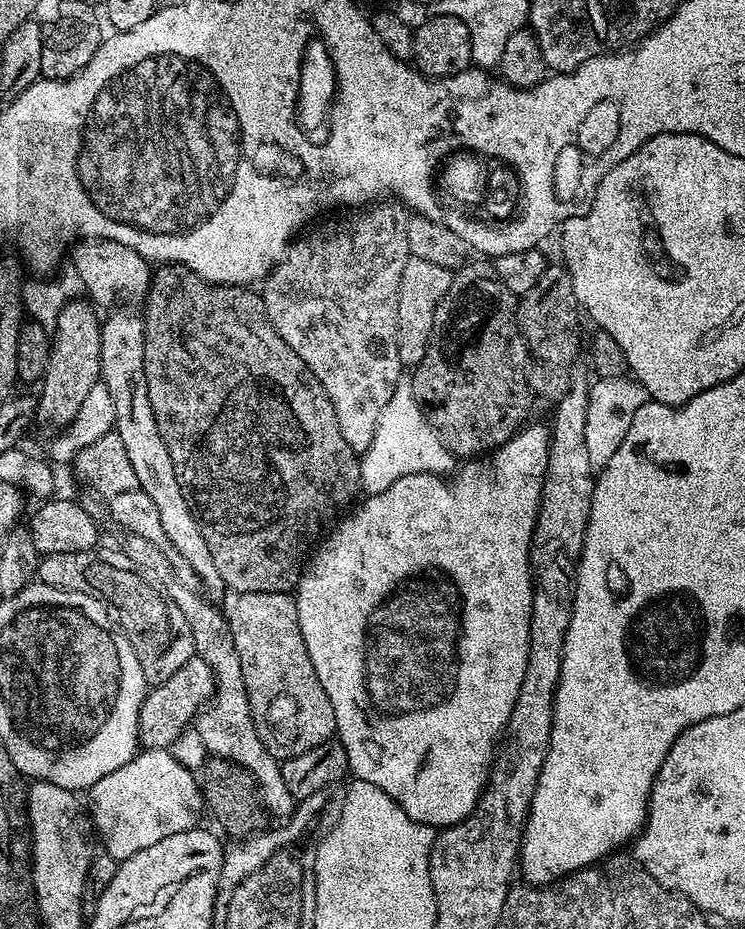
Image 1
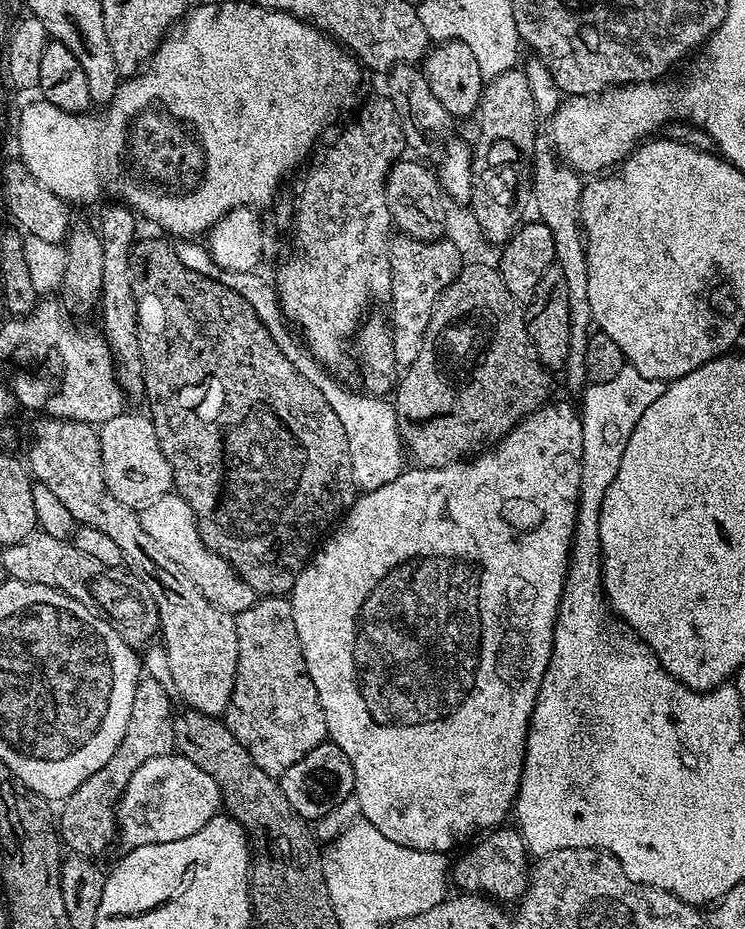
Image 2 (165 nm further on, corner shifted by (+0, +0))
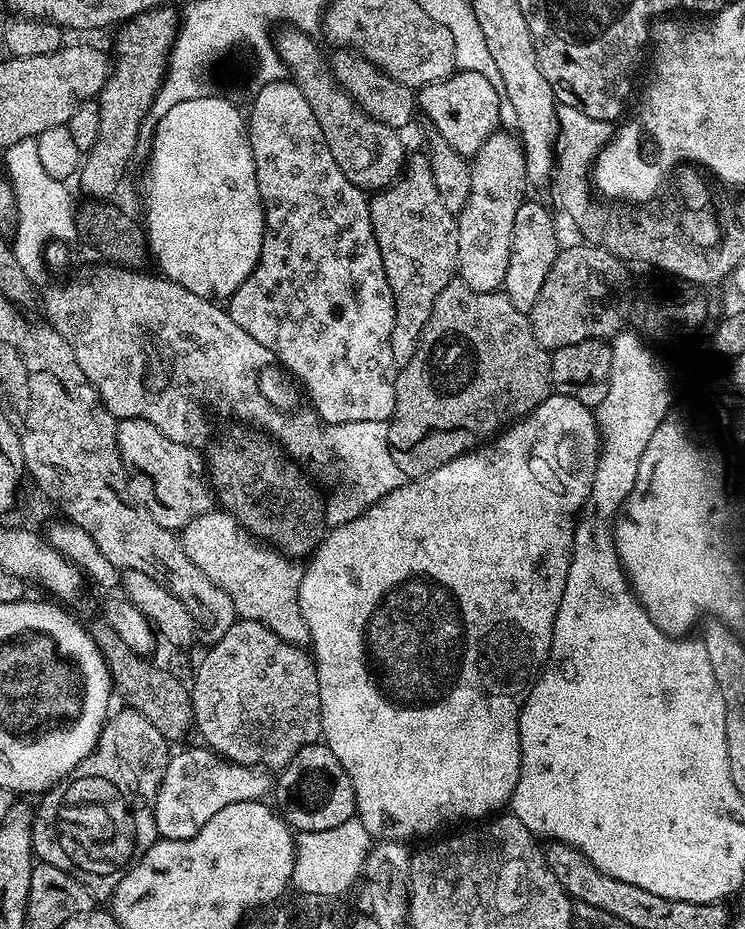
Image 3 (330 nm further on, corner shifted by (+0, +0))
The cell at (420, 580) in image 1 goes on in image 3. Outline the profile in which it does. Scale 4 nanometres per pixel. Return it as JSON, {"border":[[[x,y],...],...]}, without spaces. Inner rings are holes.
{"border":[[[549,394],[549,396],[547,396],[547,397],[546,397],[546,398],[545,398],[545,399],[544,399],[544,400],[543,400],[543,402],[542,402],[542,403],[540,403],[540,404],[539,404],[539,406],[538,406],[538,407],[537,407],[537,408],[535,408],[535,409],[534,409],[534,410],[533,410],[533,411],[532,411],[532,412],[530,412],[530,413],[528,413],[528,415],[526,415],[526,416],[524,416],[524,417],[523,417],[523,418],[522,418],[522,419],[521,419],[521,420],[518,420],[518,421],[515,421],[515,423],[513,423],[513,424],[512,424],[512,425],[511,425],[511,426],[509,426],[509,427],[507,427],[507,428],[505,428],[505,429],[503,429],[503,431],[501,431],[501,432],[500,432],[500,433],[499,433],[499,435],[497,435],[497,436],[496,436],[496,437],[495,437],[495,439],[493,439],[493,440],[492,440],[492,441],[491,441],[491,442],[488,442],[488,443],[485,443],[485,444],[484,444],[484,445],[483,445],[483,446],[481,446],[481,447],[479,447],[479,448],[477,448],[477,449],[475,449],[475,450],[473,450],[473,451],[471,451],[471,452],[465,452],[465,453],[464,453],[464,455],[462,455],[462,456],[459,456],[459,457],[458,457],[458,458],[454,458],[454,459],[453,459],[453,460],[451,460],[451,461],[450,461],[450,462],[446,462],[446,463],[445,463],[445,464],[443,464],[443,465],[442,465],[442,466],[438,466],[438,467],[437,467],[437,468],[435,468],[435,469],[434,469],[434,471],[433,471],[433,472],[431,472],[431,473],[430,473],[430,474],[426,474],[426,475],[425,475],[425,476],[417,476],[417,477],[415,477],[415,478],[412,478],[412,479],[409,479],[409,480],[408,480],[408,481],[407,481],[407,483],[404,483],[404,484],[403,484],[403,485],[401,485],[401,487],[400,487],[400,488],[398,488],[398,489],[395,489],[395,490],[394,490],[394,491],[393,491],[393,492],[392,492],[392,493],[388,493],[388,494],[386,494],[386,495],[385,495],[385,496],[384,496],[384,497],[383,497],[383,498],[381,498],[381,499],[380,499],[380,500],[378,500],[378,501],[376,501],[376,502],[374,502],[374,503],[373,503],[373,504],[372,504],[372,505],[370,505],[370,506],[369,506],[369,507],[368,507],[368,508],[367,508],[367,509],[365,509],[365,511],[364,511],[364,512],[362,512],[362,513],[361,513],[361,515],[360,515],[360,516],[358,516],[358,517],[356,517],[356,518],[354,518],[354,520],[353,520],[353,521],[350,521],[350,522],[346,522],[346,524],[345,524],[345,525],[342,525],[342,526],[338,526],[338,527],[337,527],[337,528],[333,528],[333,529],[331,529],[331,531],[329,531],[329,532],[328,532],[328,533],[327,533],[327,535],[325,535],[325,536],[324,536],[324,537],[323,537],[323,539],[321,539],[321,542],[320,542],[320,545],[318,545],[318,547],[317,547],[317,548],[316,548],[316,550],[315,550],[315,552],[313,552],[313,553],[312,553],[312,555],[311,555],[311,557],[310,557],[310,559],[309,559],[309,560],[308,560],[308,561],[307,561],[307,564],[306,564],[306,565],[305,565],[305,567],[304,567],[304,573],[303,573],[303,574],[302,574],[302,586],[301,586],[301,587],[300,587],[300,589],[299,589],[299,590],[298,590],[298,598],[299,598],[299,599],[300,599],[300,609],[301,609],[301,610],[302,610],[302,618],[306,618],[306,626],[307,626],[307,627],[308,627],[308,639],[309,639],[309,641],[310,641],[310,652],[311,652],[311,655],[312,655],[312,656],[313,656],[313,657],[314,657],[314,659],[315,659],[315,661],[316,661],[316,669],[317,669],[317,670],[318,670],[318,686],[319,686],[319,687],[320,687],[320,731],[321,731],[321,733],[322,733],[322,740],[323,740],[323,743],[325,743],[325,744],[327,744],[327,746],[328,746],[328,748],[329,748],[329,749],[330,749],[330,751],[331,751],[331,752],[332,752],[332,753],[333,753],[333,754],[334,754],[334,758],[338,758],[338,762],[342,762],[342,766],[343,766],[343,767],[344,767],[344,769],[345,769],[345,770],[346,770],[346,774],[347,774],[347,775],[348,775],[348,777],[349,777],[349,778],[350,778],[350,782],[351,782],[351,783],[352,783],[352,785],[353,785],[353,786],[354,786],[354,798],[355,798],[355,799],[356,799],[356,816],[357,816],[357,817],[359,817],[359,818],[360,818],[360,820],[361,820],[361,822],[362,822],[362,825],[363,825],[363,826],[366,826],[366,830],[368,830],[368,831],[369,831],[369,834],[370,834],[370,836],[371,836],[371,837],[372,837],[372,838],[375,838],[375,839],[376,839],[376,840],[377,840],[377,841],[381,841],[381,840],[399,840],[399,841],[401,841],[401,842],[412,842],[412,839],[414,839],[414,838],[415,838],[415,836],[428,836],[428,835],[429,835],[429,836],[428,836],[428,837],[431,837],[431,836],[432,836],[432,835],[433,835],[433,834],[436,834],[436,833],[432,833],[432,834],[431,834],[431,832],[436,832],[436,831],[438,831],[438,830],[439,830],[439,828],[440,828],[440,827],[442,827],[442,826],[443,826],[443,824],[452,824],[452,823],[454,823],[454,822],[455,822],[455,820],[472,820],[472,821],[468,821],[468,822],[480,822],[480,821],[483,821],[483,820],[484,820],[484,819],[485,819],[485,818],[488,818],[488,817],[491,817],[491,816],[492,816],[492,815],[493,815],[493,814],[496,814],[496,813],[499,813],[499,812],[500,812],[500,811],[501,811],[501,809],[503,809],[503,808],[500,808],[500,807],[502,807],[502,806],[503,806],[503,804],[504,804],[504,807],[505,807],[505,805],[507,805],[507,804],[508,804],[508,803],[509,803],[509,801],[511,801],[511,799],[512,799],[512,795],[513,795],[513,794],[514,794],[514,786],[515,786],[515,785],[516,785],[516,783],[517,783],[517,782],[518,782],[518,778],[519,778],[519,777],[520,777],[520,711],[521,711],[521,710],[522,710],[522,706],[523,706],[523,705],[524,705],[524,703],[525,703],[525,702],[526,702],[526,698],[527,698],[527,697],[528,697],[528,691],[530,691],[530,689],[531,689],[531,688],[532,688],[532,686],[533,686],[533,684],[535,684],[535,682],[536,682],[536,677],[537,677],[537,676],[539,676],[539,675],[540,675],[540,669],[541,669],[541,668],[543,668],[543,667],[544,667],[544,664],[545,664],[545,662],[547,662],[547,661],[548,661],[548,655],[549,655],[549,654],[550,654],[550,642],[551,642],[551,641],[552,641],[552,635],[553,635],[553,634],[554,634],[554,618],[555,618],[555,617],[556,617],[556,615],[557,615],[557,614],[558,614],[558,606],[559,606],[559,605],[560,605],[560,603],[561,603],[561,602],[562,602],[562,590],[566,590],[566,574],[567,574],[567,573],[568,573],[568,571],[569,571],[569,570],[570,570],[570,558],[571,558],[571,557],[572,557],[572,543],[573,543],[573,542],[574,542],[574,534],[575,534],[575,533],[576,533],[576,526],[577,526],[577,523],[578,523],[578,517],[579,517],[579,516],[580,516],[580,515],[581,515],[581,512],[582,512],[582,509],[580,509],[580,507],[582,507],[582,506],[583,506],[583,507],[585,507],[585,505],[587,505],[587,504],[588,504],[588,495],[589,495],[589,494],[590,494],[590,486],[591,486],[591,485],[592,485],[592,483],[593,483],[593,482],[594,482],[594,470],[595,470],[595,469],[596,469],[596,467],[597,467],[597,466],[598,466],[598,458],[599,458],[599,457],[600,457],[600,445],[601,445],[601,443],[602,443],[602,441],[601,441],[601,439],[600,439],[600,428],[599,428],[599,426],[597,426],[597,425],[596,425],[596,417],[595,417],[595,415],[594,415],[594,412],[593,412],[593,409],[590,409],[590,408],[587,408],[587,407],[586,407],[586,406],[582,406],[582,402],[574,402],[574,398],[566,398],[566,397],[565,397],[565,396],[557,396],[557,395],[555,395],[555,394]]]}

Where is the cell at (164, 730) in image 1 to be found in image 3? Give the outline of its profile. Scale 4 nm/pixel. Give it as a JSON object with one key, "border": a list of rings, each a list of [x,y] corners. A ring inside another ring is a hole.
{"border":[[[124,706],[121,712],[113,711],[104,721],[104,729],[96,748],[65,780],[43,793],[44,800],[35,809],[32,827],[32,850],[41,864],[58,866],[78,878],[91,890],[93,897],[111,897],[122,878],[138,863],[142,854],[158,839],[154,806],[166,766],[170,759],[170,742],[138,710]]]}

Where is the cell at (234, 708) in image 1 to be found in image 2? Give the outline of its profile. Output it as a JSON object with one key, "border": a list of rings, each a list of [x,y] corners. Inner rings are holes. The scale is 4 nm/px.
{"border":[[[41,419],[26,457],[31,475],[50,488],[70,510],[75,523],[102,530],[122,550],[124,564],[152,591],[160,615],[159,635],[169,656],[171,687],[193,712],[223,717],[234,690],[238,670],[238,630],[233,613],[224,612],[194,586],[182,566],[159,548],[142,530],[137,509],[126,506],[108,492],[102,474],[100,434],[93,425],[77,420]]]}

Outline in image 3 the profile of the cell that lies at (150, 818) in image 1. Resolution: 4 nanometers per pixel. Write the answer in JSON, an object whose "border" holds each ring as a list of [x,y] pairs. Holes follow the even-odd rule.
{"border":[[[207,747],[188,748],[169,759],[154,806],[156,831],[166,840],[194,838],[218,810],[226,810],[234,802],[264,800],[273,791],[274,776],[267,768],[236,764],[217,756]]]}

